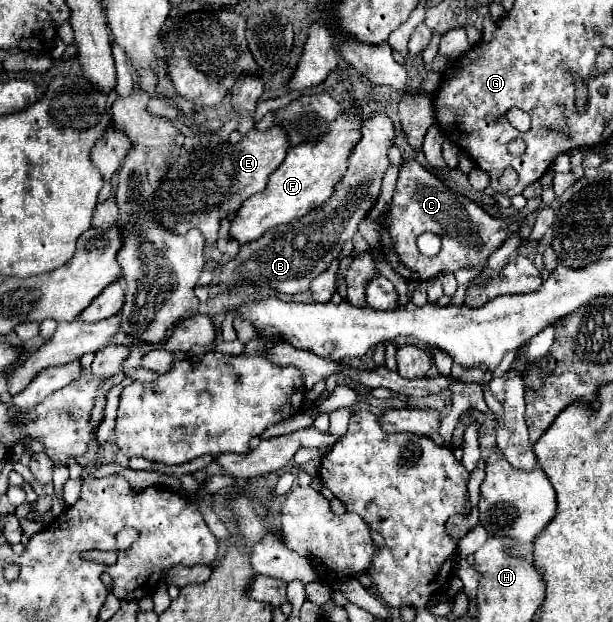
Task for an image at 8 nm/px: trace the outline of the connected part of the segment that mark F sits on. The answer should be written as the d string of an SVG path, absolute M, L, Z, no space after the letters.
M346 112L346 118L342 116L336 118L336 122L332 122L330 132L322 140L292 146L280 168L270 174L266 190L246 198L242 206L236 210L236 214L230 220L230 238L244 246L262 238L264 232L274 230L280 224L294 222L310 210L322 206L322 202L326 202L332 196L332 188L338 182L338 178L346 172L346 158L352 146L358 142L358 138L360 120Z

